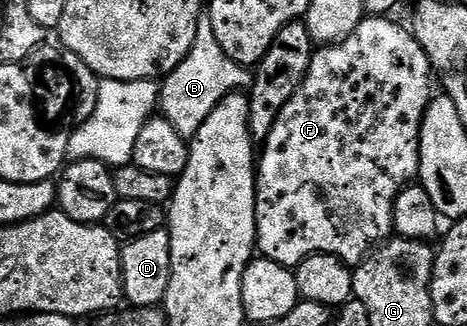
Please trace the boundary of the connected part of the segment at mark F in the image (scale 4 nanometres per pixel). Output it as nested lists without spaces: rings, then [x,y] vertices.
[[[366,16],[358,28],[341,42],[333,46],[321,46],[313,53],[312,63],[303,84],[290,96],[286,108],[274,120],[270,136],[263,139],[264,154],[258,158],[258,177],[256,179],[256,244],[263,257],[278,264],[295,268],[302,260],[315,254],[333,254],[349,264],[359,264],[381,245],[393,237],[392,213],[394,200],[405,186],[415,183],[420,173],[420,129],[424,123],[424,114],[432,103],[434,91],[434,71],[422,44],[418,44],[407,25],[399,26],[388,16]]]

